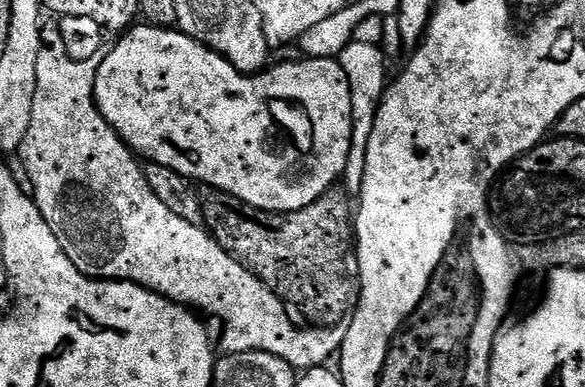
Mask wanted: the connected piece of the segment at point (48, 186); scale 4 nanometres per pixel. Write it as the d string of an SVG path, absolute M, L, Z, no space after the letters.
M57 27L42 28L41 39L43 44L37 64L31 127L27 127L19 158L29 176L31 196L43 219L47 219L47 227L55 231L55 239L59 239L59 247L63 247L67 259L71 259L71 263L75 263L75 267L88 277L103 281L130 281L166 297L168 301L218 317L222 321L221 345L225 353L270 353L282 357L294 371L324 366L328 362L325 360L338 352L342 334L333 327L297 329L298 322L291 316L285 302L277 298L250 269L240 265L232 253L214 241L201 225L179 219L167 203L162 203L155 191L147 187L142 162L105 122L97 109L97 102L93 100L98 58L93 57L86 62L69 59Z

